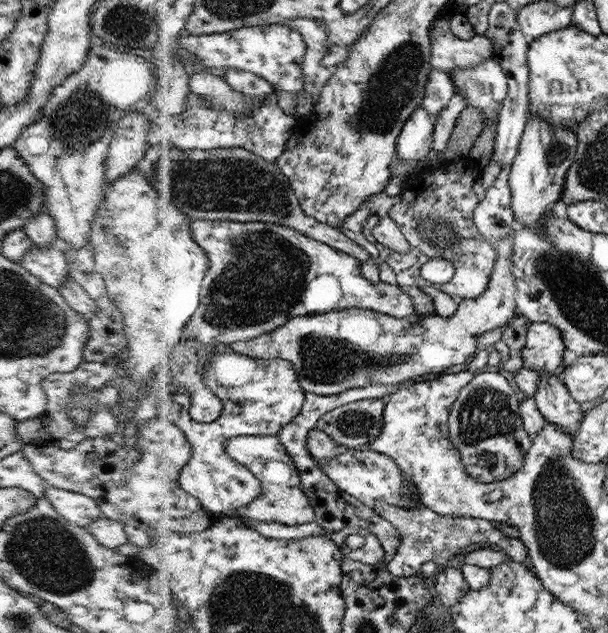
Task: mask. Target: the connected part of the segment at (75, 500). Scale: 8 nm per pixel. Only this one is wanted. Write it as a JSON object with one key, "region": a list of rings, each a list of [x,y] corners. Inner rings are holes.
{"region":[[[46,485],[45,495],[55,512],[75,526],[88,528],[92,522],[101,518],[98,505],[85,494]]]}

